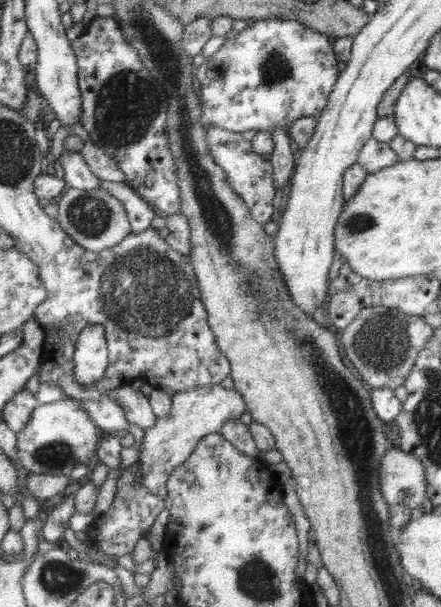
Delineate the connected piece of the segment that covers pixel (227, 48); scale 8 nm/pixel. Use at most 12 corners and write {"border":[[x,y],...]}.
{"border":[[295,19],[246,27],[196,68],[204,127],[289,132],[340,78]]}

